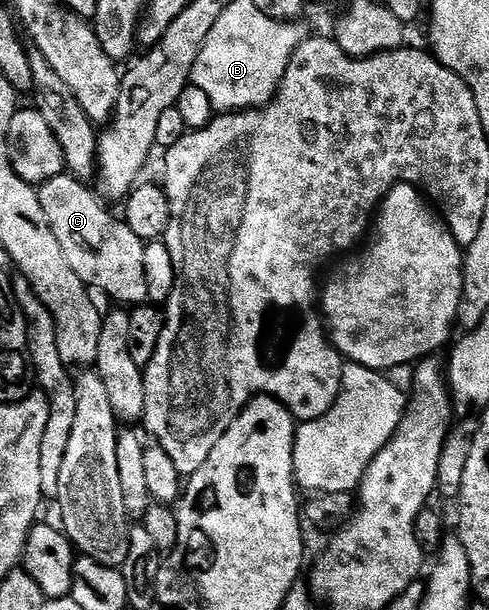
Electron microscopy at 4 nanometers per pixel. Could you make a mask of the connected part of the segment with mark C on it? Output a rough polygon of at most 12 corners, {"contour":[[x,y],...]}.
{"contour":[[66,171],[38,186],[84,285],[148,300],[145,243]]}

